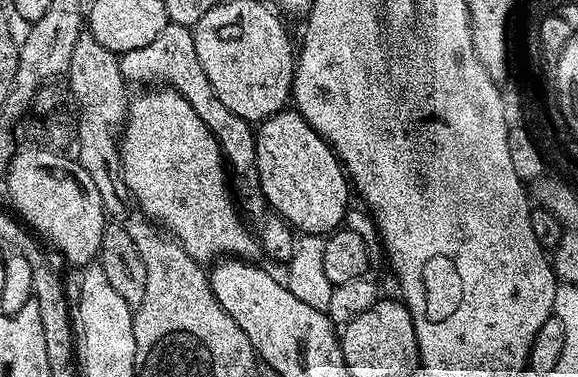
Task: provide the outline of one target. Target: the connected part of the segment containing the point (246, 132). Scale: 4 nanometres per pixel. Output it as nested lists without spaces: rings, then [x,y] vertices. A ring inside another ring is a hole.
[[[168,22],[166,29],[150,41],[150,45],[142,45],[142,49],[130,49],[119,56],[122,77],[129,84],[144,83],[149,79],[152,85],[167,85],[177,91],[206,123],[209,130],[216,135],[220,149],[224,152],[227,166],[240,175],[251,176],[256,170],[256,136],[253,124],[247,123],[242,117],[230,113],[222,101],[210,89],[210,81],[206,81],[206,73],[202,73],[202,65],[198,61],[198,53],[194,53],[194,37],[192,27],[183,27],[177,23]]]

